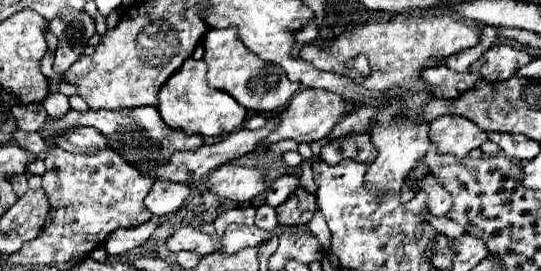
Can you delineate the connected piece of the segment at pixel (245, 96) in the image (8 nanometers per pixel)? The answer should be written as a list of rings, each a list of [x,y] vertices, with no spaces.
[[[210,28],[204,36],[204,62],[208,64],[208,86],[228,92],[242,108],[252,112],[272,112],[284,108],[300,90],[300,82],[290,82],[286,72],[272,62],[258,58],[236,36],[236,28]]]

